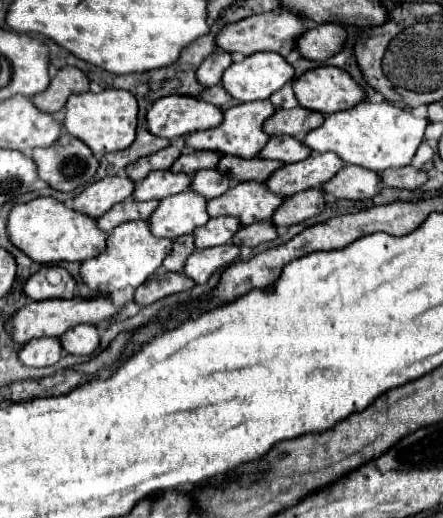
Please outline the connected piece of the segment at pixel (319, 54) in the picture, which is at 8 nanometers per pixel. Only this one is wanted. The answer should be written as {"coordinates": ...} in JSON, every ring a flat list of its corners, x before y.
{"coordinates":[[339,23,313,25,301,39,297,39,297,49,305,59,327,61,337,55,347,41,347,29]]}

